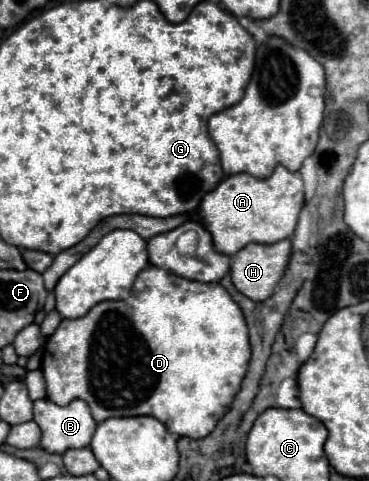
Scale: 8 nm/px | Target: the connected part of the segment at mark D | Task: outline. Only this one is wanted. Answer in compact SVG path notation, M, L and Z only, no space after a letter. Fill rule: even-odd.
M147 266L135 280L133 288L131 288L131 294L125 298L125 300L117 300L117 302L99 302L97 306L93 306L89 310L89 314L85 314L83 318L75 318L75 320L63 320L57 328L57 332L53 336L49 336L47 344L45 344L45 350L43 350L43 360L41 360L41 370L45 374L45 380L47 380L47 398L59 406L65 406L69 404L71 400L75 398L81 398L89 404L91 408L91 414L97 422L103 422L107 418L113 418L113 416L153 416L157 418L159 422L163 422L167 426L167 430L171 434L177 434L177 436L187 436L187 438L193 438L193 440L199 440L199 438L205 438L209 436L217 422L229 412L231 408L231 402L235 398L235 394L239 392L241 388L241 382L247 374L247 366L249 366L249 358L251 358L251 348L249 348L249 332L247 332L247 322L243 318L243 312L241 308L237 306L237 302L229 296L229 292L213 282L213 284L203 284L203 282L195 282L195 280L187 280L187 278L181 278L173 272L167 272L163 268L157 268L157 266Z

